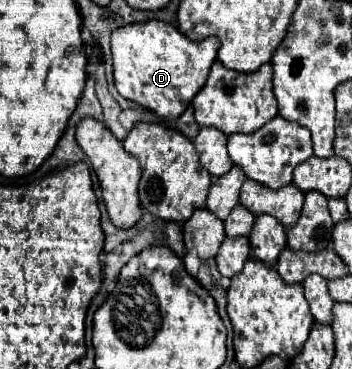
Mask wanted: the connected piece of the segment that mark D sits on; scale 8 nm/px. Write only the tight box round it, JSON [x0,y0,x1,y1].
[111,20,219,122]

